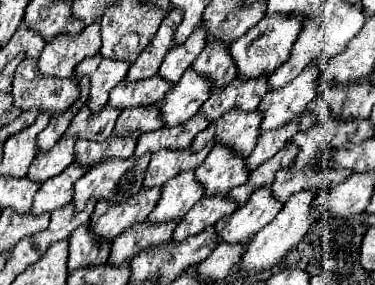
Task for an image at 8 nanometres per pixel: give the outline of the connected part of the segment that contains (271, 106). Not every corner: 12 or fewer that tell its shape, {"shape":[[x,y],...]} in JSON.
{"shape":[[320,66],[270,90],[260,130],[276,130],[302,114],[316,96]]}

